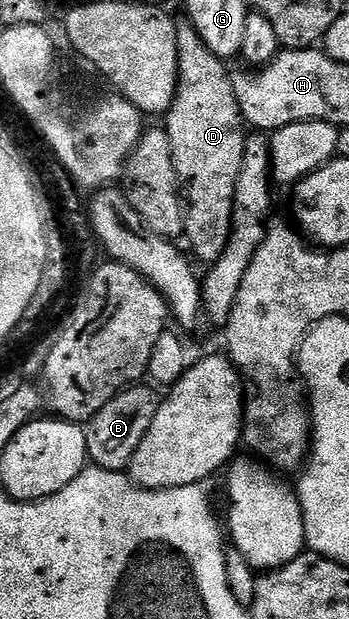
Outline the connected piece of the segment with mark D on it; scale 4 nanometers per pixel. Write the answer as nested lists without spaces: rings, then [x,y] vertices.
[[[190,21],[178,23],[179,79],[173,104],[165,110],[165,129],[169,148],[173,148],[175,171],[180,179],[186,180],[185,242],[191,245],[192,252],[203,264],[218,260],[231,235],[237,176],[241,176],[241,160],[248,135],[237,100],[235,79],[232,71],[227,71],[227,66],[228,63],[217,57],[205,40],[201,40]]]

